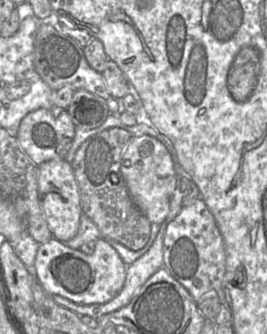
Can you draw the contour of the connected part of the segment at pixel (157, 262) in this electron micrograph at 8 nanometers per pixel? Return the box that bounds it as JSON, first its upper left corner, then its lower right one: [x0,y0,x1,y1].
[50,221,167,318]

